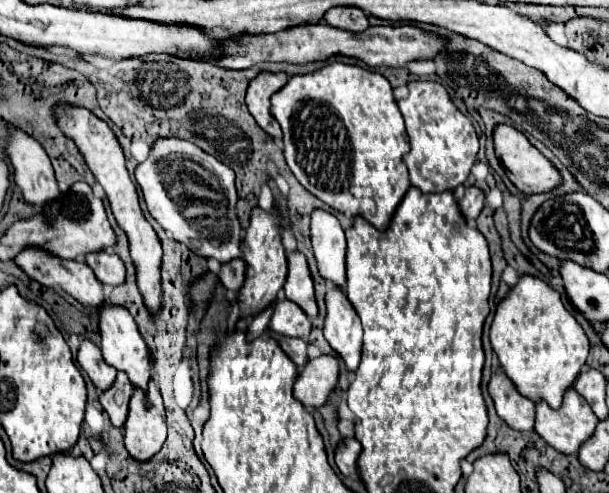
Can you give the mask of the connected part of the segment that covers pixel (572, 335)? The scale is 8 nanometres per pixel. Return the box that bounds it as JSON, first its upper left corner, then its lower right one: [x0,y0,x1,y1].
[491,275,589,409]

